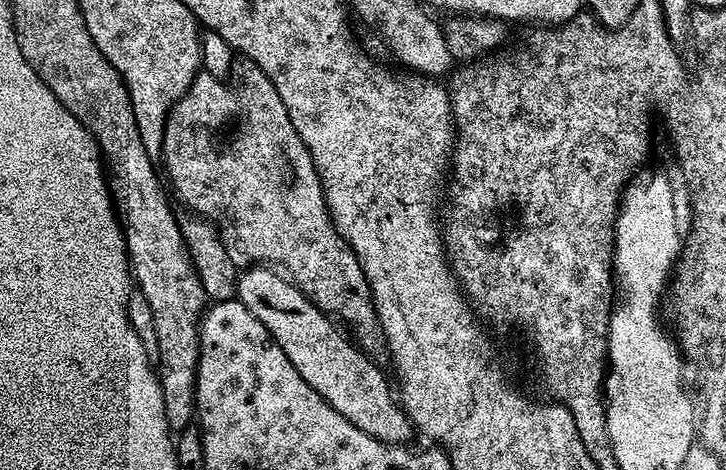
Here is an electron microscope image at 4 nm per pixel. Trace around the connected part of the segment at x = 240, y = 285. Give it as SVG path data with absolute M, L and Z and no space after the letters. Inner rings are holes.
M248 266L245 272L241 271L237 275L235 299L240 300L242 306L246 306L246 310L250 310L250 314L254 314L254 318L258 318L258 322L266 326L282 354L290 358L294 370L298 370L298 374L302 374L309 386L318 390L318 394L322 394L322 398L326 398L326 402L330 402L330 406L334 406L334 410L338 410L342 418L354 422L358 430L370 434L370 438L378 438L383 444L404 446L409 443L408 439L414 436L412 421L404 413L393 385L392 388L388 385L383 370L366 353L359 352L332 325L333 317L320 309L301 288L297 288L287 275L281 274L272 266Z

